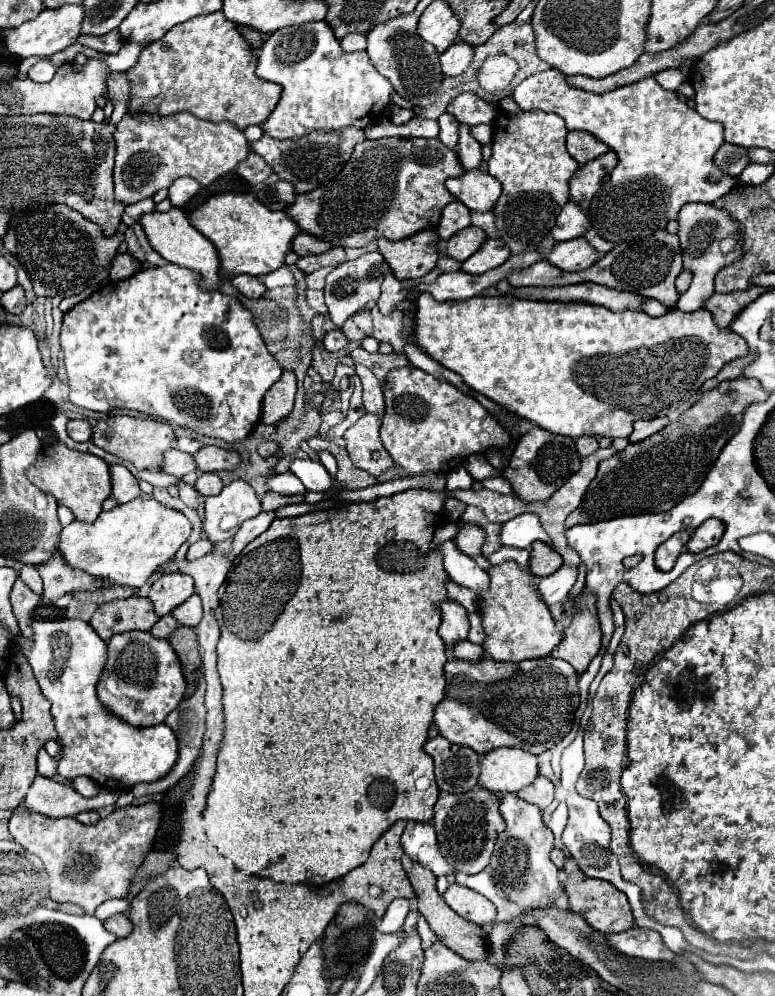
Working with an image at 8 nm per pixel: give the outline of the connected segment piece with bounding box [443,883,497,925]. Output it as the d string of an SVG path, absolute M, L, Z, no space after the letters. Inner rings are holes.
M453 883L447 891L445 891L445 903L463 919L477 923L477 925L487 925L491 921L495 921L497 909L495 905L485 899L483 895L471 891L469 887L461 887L457 883Z

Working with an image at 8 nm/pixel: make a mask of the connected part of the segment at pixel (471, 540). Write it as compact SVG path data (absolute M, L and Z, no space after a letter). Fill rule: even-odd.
M465 523L455 537L457 549L469 557L479 557L483 543L485 543L485 531L481 527L469 525L469 523Z

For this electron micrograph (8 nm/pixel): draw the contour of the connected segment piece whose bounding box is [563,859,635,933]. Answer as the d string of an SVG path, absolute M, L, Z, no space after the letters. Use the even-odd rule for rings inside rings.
M573 859L565 861L563 871L567 873L565 893L569 897L569 905L571 905L573 913L581 913L581 917L585 917L585 921L593 929L597 929L601 933L621 933L621 931L627 931L635 925L635 919L631 915L631 907L629 907L627 897L621 891L617 891L611 883L605 883L601 879L591 879L591 877L583 875Z

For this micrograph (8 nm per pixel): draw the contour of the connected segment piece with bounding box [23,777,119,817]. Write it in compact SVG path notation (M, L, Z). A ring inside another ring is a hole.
M35 777L33 785L29 787L29 793L23 801L23 805L29 809L29 811L37 811L41 815L49 815L49 817L73 817L81 811L91 811L91 809L103 809L103 807L111 807L115 801L117 801L119 793L117 791L109 791L109 789L101 789L97 797L83 797L79 795L69 783L61 783L61 781L55 781L55 779L49 779L49 777Z

